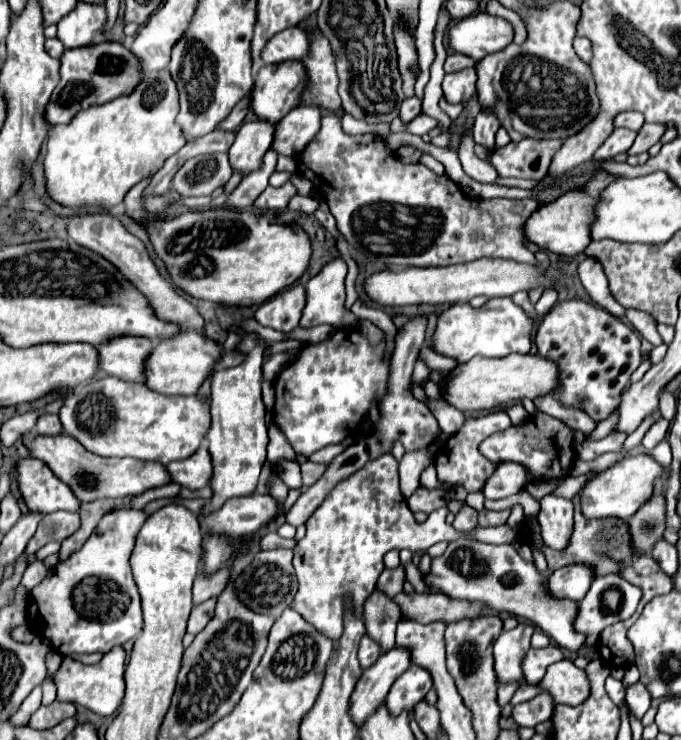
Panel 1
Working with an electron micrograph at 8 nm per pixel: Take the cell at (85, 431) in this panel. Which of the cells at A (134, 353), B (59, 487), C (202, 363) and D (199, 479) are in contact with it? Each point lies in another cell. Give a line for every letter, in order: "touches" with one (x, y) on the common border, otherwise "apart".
A: touches (121, 378)
B: apart
C: touches (166, 394)
D: touches (185, 458)

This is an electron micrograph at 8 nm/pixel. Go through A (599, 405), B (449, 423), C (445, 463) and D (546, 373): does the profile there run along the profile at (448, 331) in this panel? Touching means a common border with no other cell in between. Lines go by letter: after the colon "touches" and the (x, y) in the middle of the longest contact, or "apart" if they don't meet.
A: touches (534, 331)
B: apart
C: apart
D: touches (493, 357)

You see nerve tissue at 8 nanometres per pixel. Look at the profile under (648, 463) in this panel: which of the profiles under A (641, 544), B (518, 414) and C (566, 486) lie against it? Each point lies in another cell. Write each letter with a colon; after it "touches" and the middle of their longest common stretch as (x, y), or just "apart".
A: touches (648, 499)
B: apart
C: touches (582, 487)

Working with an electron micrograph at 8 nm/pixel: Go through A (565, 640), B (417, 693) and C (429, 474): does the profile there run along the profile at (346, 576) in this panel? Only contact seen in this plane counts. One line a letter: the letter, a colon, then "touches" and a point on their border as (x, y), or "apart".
A: touches (479, 540)
B: apart
C: apart

